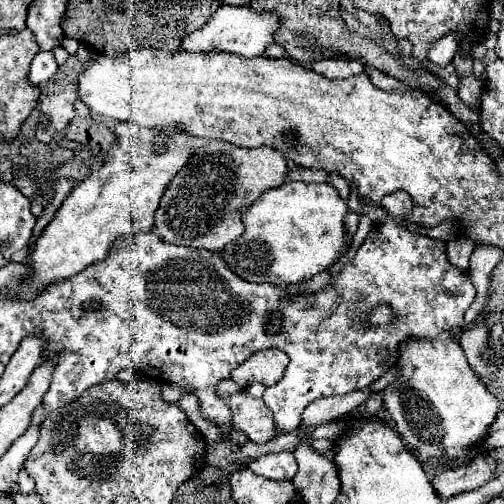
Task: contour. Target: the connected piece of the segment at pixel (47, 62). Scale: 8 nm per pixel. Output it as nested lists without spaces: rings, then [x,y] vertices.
[[[38,51],[32,61],[32,69],[28,73],[28,81],[32,85],[40,85],[40,83],[48,81],[56,73],[56,69],[58,69],[58,65],[54,61],[52,51]]]

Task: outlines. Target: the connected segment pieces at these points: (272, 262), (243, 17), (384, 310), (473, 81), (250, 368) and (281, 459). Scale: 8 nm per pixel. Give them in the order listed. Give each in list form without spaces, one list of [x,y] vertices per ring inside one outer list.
[[[288,181],[262,193],[242,221],[246,231],[222,249],[226,265],[246,281],[254,283],[302,283],[328,269],[346,249],[344,215],[348,207],[328,183]]]
[[[222,5],[212,19],[198,31],[190,33],[184,37],[180,43],[182,51],[226,51],[226,53],[238,53],[244,57],[254,57],[262,55],[268,45],[274,43],[274,33],[276,27],[280,25],[280,17],[270,11],[256,11],[252,7],[232,7],[232,5]]]
[[[380,305],[376,307],[370,315],[368,315],[368,325],[386,325],[386,323],[392,323],[394,321],[394,315],[392,315],[392,309],[388,305]]]
[[[460,75],[460,91],[458,97],[470,105],[472,109],[476,109],[476,113],[480,113],[480,95],[482,95],[482,87],[484,83],[476,77],[476,75]]]
[[[266,349],[266,351],[254,353],[248,361],[238,365],[232,371],[232,379],[242,389],[248,387],[252,381],[260,381],[266,387],[270,387],[270,385],[280,381],[288,361],[290,359],[288,359],[288,355],[284,355],[284,351],[280,351],[280,349]]]
[[[282,451],[282,453],[258,455],[248,463],[248,469],[268,479],[292,479],[298,471],[298,465],[296,459],[292,457],[292,451]]]

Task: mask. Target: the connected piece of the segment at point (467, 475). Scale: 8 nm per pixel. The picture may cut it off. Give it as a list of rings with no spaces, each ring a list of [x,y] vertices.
[[[492,453],[476,455],[468,465],[458,465],[456,469],[446,469],[432,477],[432,487],[442,499],[452,495],[474,491],[476,487],[486,485],[490,479],[496,477],[500,461]]]

